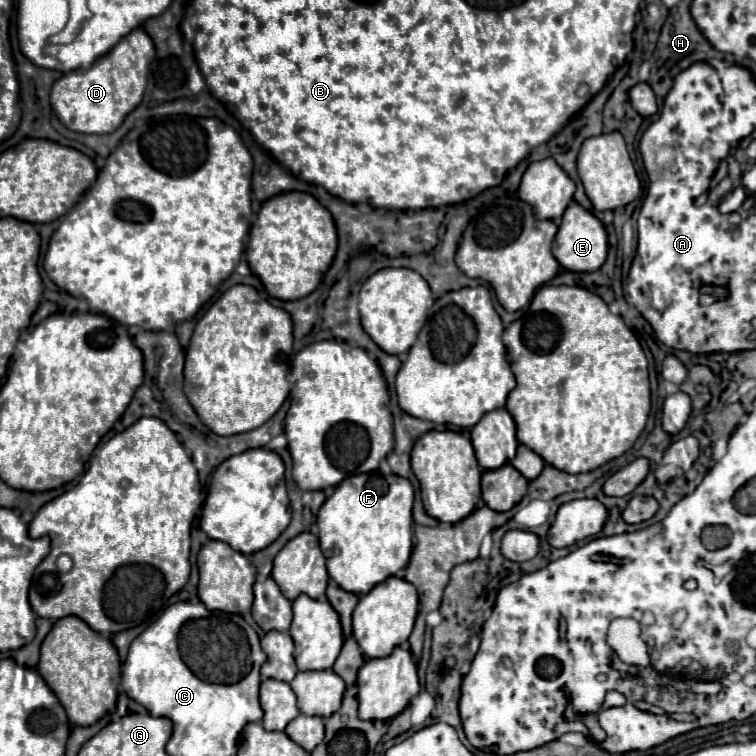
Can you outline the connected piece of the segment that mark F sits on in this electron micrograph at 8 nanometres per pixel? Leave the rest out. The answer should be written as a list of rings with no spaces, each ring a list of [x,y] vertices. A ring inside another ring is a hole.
[[[364,473],[364,475],[352,475],[350,479],[344,479],[334,493],[324,501],[324,505],[318,511],[318,537],[320,547],[326,557],[326,567],[330,579],[334,579],[344,591],[350,591],[354,595],[368,593],[374,585],[382,583],[384,579],[400,573],[412,553],[412,503],[414,503],[414,491],[408,479],[398,475],[388,475],[388,481],[382,473]]]

